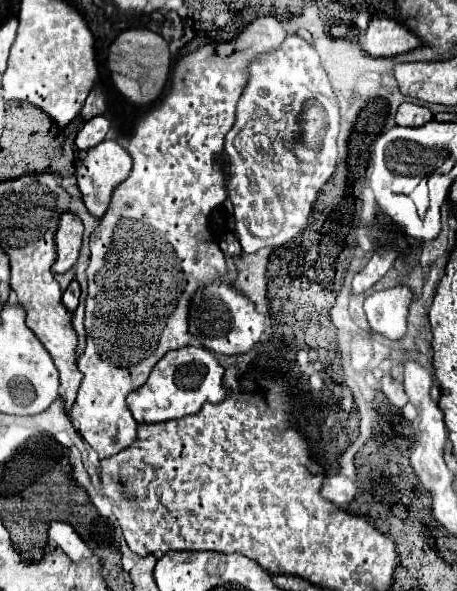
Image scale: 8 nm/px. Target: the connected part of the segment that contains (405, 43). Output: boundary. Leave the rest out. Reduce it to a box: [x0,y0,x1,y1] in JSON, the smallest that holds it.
[360,16,420,58]

